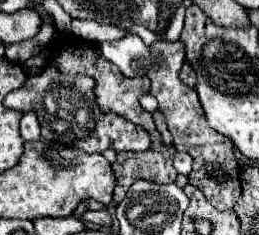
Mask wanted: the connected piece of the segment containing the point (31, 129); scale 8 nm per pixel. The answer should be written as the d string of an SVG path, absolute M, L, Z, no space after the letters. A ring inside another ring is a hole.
M24 113L20 121L20 135L24 141L38 141L40 139L40 125L34 113Z

